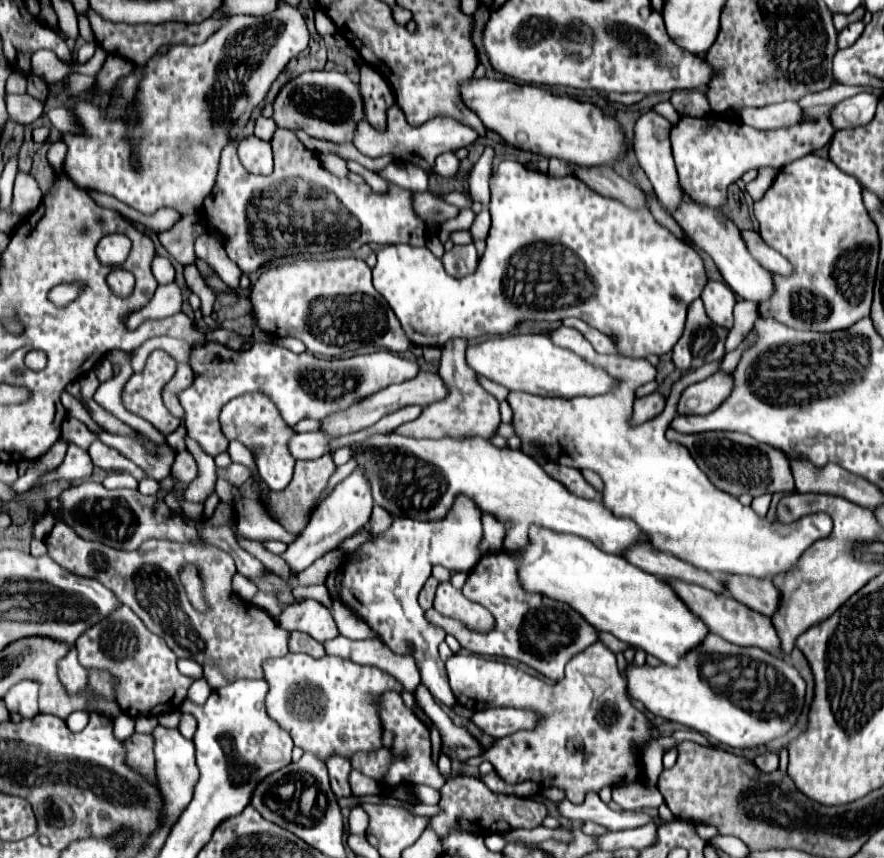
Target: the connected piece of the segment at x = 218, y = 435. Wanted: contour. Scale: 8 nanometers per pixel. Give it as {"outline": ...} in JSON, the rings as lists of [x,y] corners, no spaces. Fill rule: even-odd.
{"outline":[[[205,342],[203,346],[197,346],[191,352],[191,368],[195,372],[195,380],[193,384],[179,392],[177,398],[185,410],[185,426],[187,426],[187,434],[191,438],[195,438],[205,452],[209,452],[211,456],[227,450],[229,441],[221,431],[219,423],[219,414],[221,409],[229,400],[233,400],[239,394],[245,392],[265,392],[271,396],[271,400],[275,402],[275,406],[279,408],[283,420],[289,426],[295,426],[299,420],[303,418],[315,418],[315,420],[323,420],[325,416],[337,412],[337,410],[345,410],[349,408],[353,402],[359,402],[365,396],[371,396],[391,384],[399,384],[405,380],[411,380],[417,376],[419,372],[419,364],[417,362],[409,362],[405,358],[393,356],[389,350],[379,350],[373,354],[363,354],[363,356],[353,356],[353,358],[345,358],[345,360],[319,360],[313,354],[295,354],[279,344],[253,344],[253,348],[249,352],[235,352],[227,346],[215,344],[215,342]]]}

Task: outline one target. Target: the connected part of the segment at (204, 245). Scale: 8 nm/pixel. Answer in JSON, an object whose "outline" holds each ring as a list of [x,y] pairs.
{"outline":[[[203,232],[195,240],[195,254],[199,260],[207,262],[207,266],[213,272],[217,272],[227,286],[239,288],[239,280],[241,280],[243,272],[229,260],[229,256],[225,254],[225,248],[219,240],[215,240],[211,234]]]}

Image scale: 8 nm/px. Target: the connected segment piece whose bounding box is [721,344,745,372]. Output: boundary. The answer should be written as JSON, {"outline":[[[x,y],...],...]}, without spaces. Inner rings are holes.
{"outline":[[[739,344],[739,348],[735,348],[733,352],[727,352],[727,358],[721,364],[721,370],[735,370],[737,368],[737,360],[741,360],[741,348],[745,348],[745,344]]]}

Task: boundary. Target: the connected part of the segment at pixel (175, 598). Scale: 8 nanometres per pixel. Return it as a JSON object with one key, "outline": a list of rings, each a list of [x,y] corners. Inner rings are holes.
{"outline":[[[57,498],[50,499],[48,506],[57,518],[57,526],[45,538],[47,554],[65,570],[81,576],[93,578],[105,584],[121,604],[127,604],[143,624],[157,636],[161,636],[167,646],[179,658],[193,658],[203,668],[203,678],[211,688],[221,684],[231,684],[239,678],[259,680],[263,676],[261,662],[273,656],[285,656],[287,632],[267,616],[261,608],[251,602],[241,600],[233,588],[231,578],[237,572],[233,558],[213,544],[177,544],[169,540],[147,540],[141,548],[133,552],[115,550],[101,542],[83,540],[73,534],[61,520],[61,504]],[[185,564],[195,564],[201,572],[201,582],[205,584],[207,612],[197,612],[189,598],[185,598],[185,588],[181,584],[181,568]]]}

